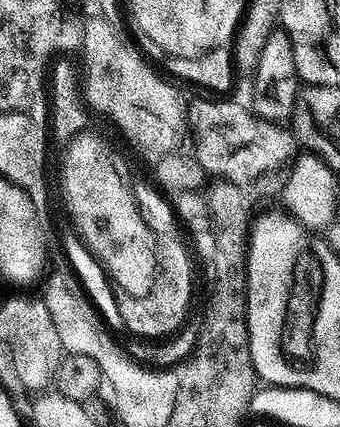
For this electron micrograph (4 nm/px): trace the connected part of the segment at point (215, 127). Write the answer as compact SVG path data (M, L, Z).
M232 98L208 99L212 100L196 100L193 104L191 101L186 108L186 128L188 132L196 132L194 155L205 173L234 182L245 194L279 193L290 161L298 152L295 135L283 123L263 120L251 107L243 108L228 100Z

